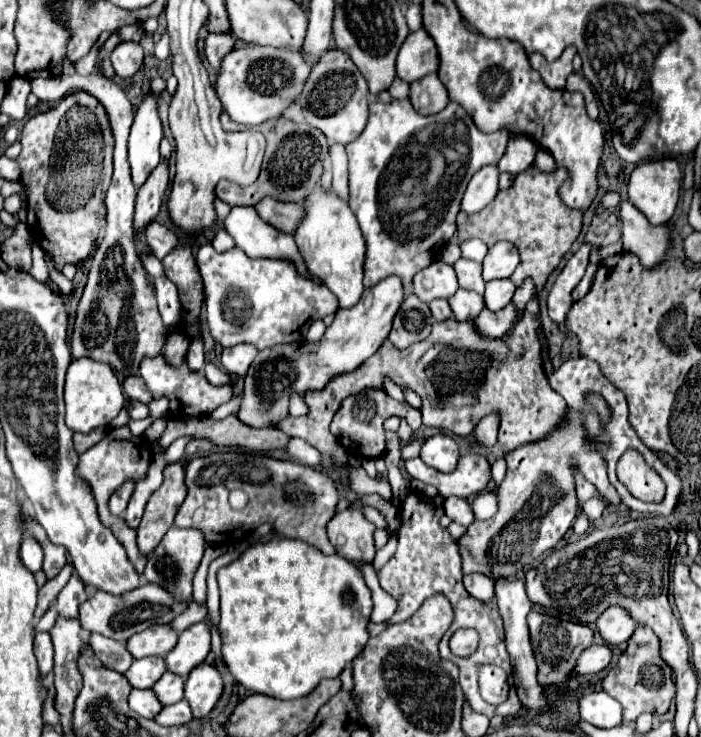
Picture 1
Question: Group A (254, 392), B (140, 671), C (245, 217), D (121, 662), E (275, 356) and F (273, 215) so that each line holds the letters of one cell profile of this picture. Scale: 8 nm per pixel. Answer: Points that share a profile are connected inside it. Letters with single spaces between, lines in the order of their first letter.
A E
B
C
D
F

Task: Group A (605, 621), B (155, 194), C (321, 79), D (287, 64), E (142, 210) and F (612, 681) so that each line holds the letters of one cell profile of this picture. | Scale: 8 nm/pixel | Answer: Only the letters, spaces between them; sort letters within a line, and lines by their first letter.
A
B E
C
D
F

